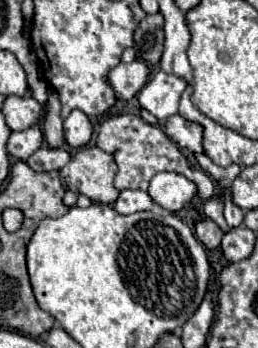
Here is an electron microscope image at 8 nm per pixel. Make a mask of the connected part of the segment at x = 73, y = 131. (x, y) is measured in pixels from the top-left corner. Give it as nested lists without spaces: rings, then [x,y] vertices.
[[[74,109],[66,119],[64,119],[64,139],[70,147],[78,149],[84,147],[92,137],[92,125],[88,121],[88,117]]]

